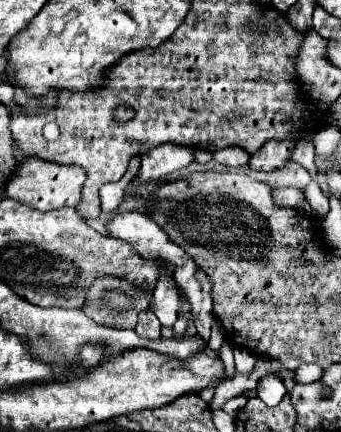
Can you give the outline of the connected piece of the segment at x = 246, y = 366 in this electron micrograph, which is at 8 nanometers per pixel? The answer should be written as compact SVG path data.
M234 348L234 360L236 360L236 368L240 374L248 374L254 368L254 362L258 360L254 352L246 350L246 348Z

